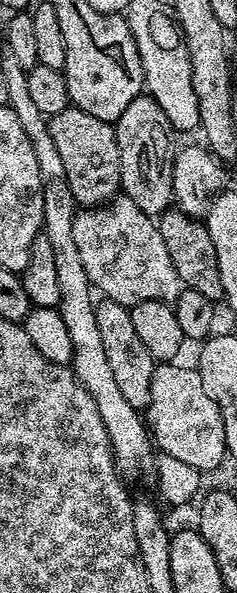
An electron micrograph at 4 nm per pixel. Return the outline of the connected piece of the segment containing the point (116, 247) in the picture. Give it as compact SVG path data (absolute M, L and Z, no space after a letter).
M116 196L104 206L80 209L73 220L73 240L77 243L81 264L85 264L85 272L89 276L92 287L98 293L100 290L104 299L120 302L122 306L128 308L145 300L157 300L168 304L174 304L177 300L181 283L173 268L173 260L169 260L165 240L161 240L156 219L143 212L133 200Z

